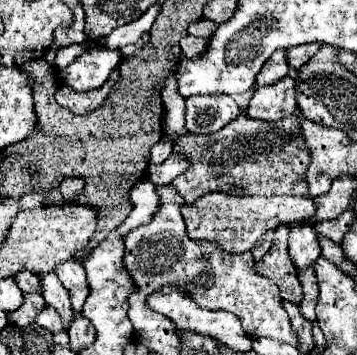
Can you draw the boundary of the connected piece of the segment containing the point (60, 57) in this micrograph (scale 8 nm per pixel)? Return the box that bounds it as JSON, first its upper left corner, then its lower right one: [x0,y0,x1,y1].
[55,40,97,68]

